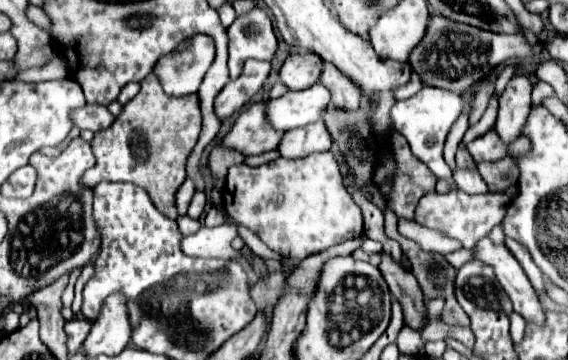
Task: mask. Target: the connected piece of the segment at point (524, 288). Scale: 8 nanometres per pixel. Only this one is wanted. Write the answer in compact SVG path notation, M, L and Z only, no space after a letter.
M482 238L472 252L476 260L494 268L496 280L514 304L514 312L524 316L528 322L544 322L544 310L528 276L504 244L494 244L490 238Z

